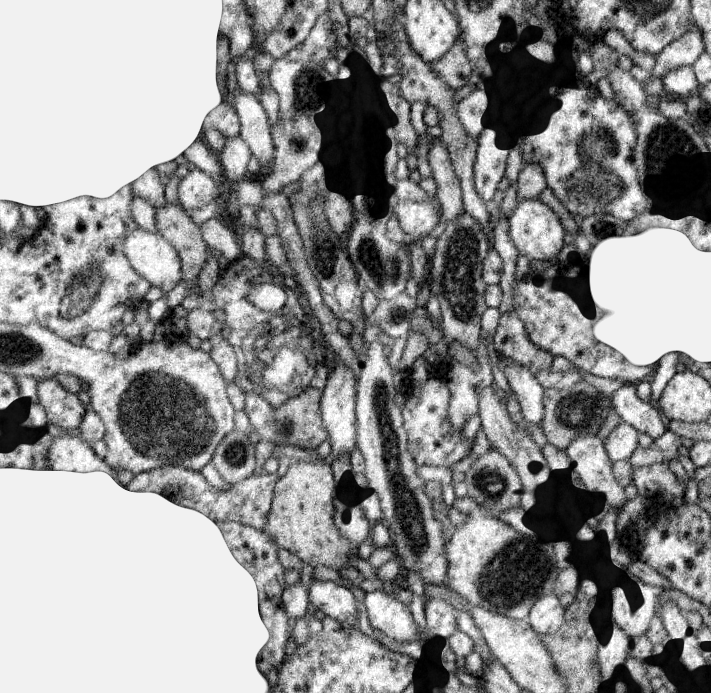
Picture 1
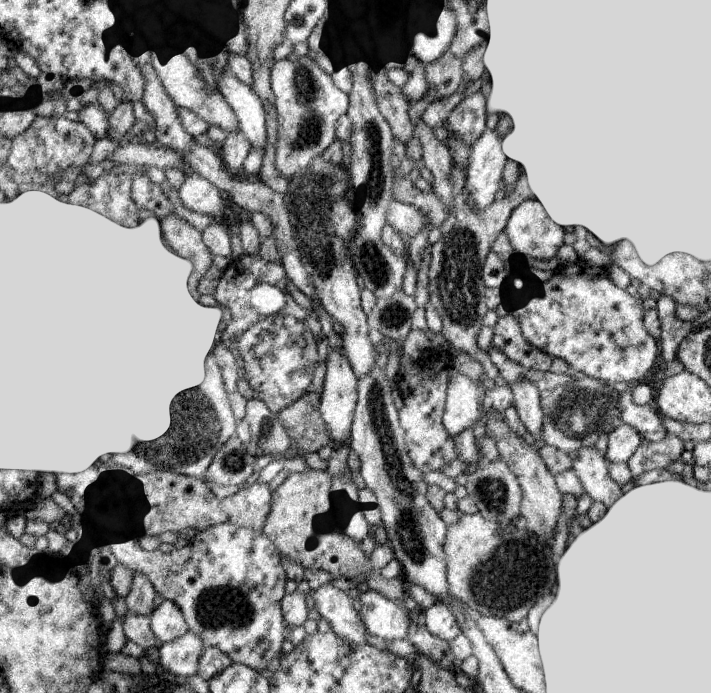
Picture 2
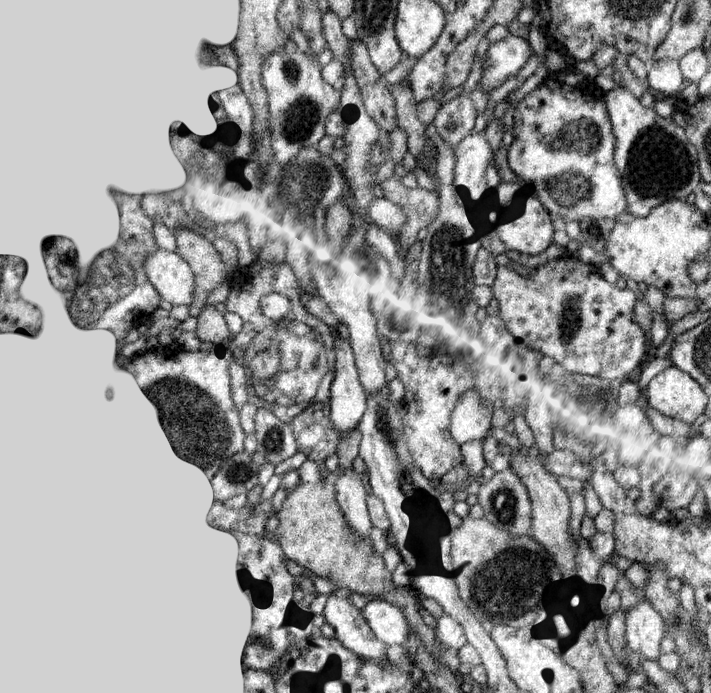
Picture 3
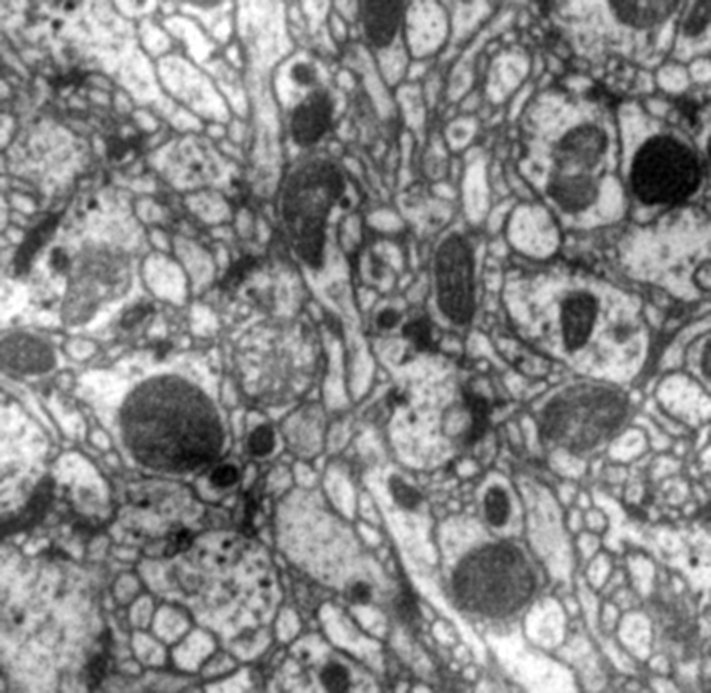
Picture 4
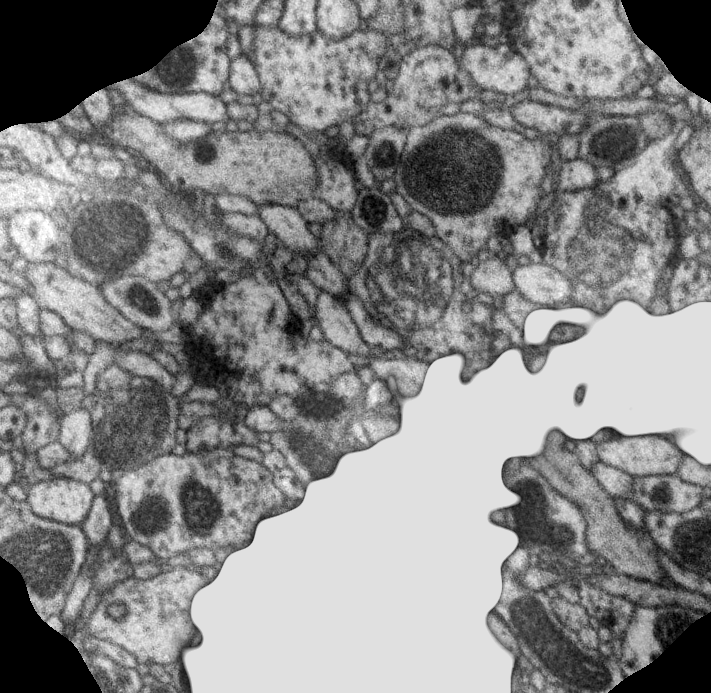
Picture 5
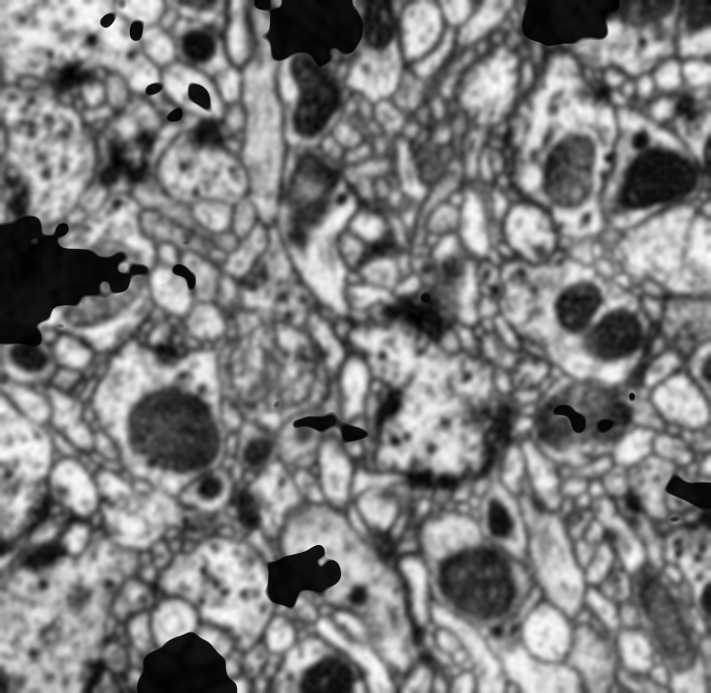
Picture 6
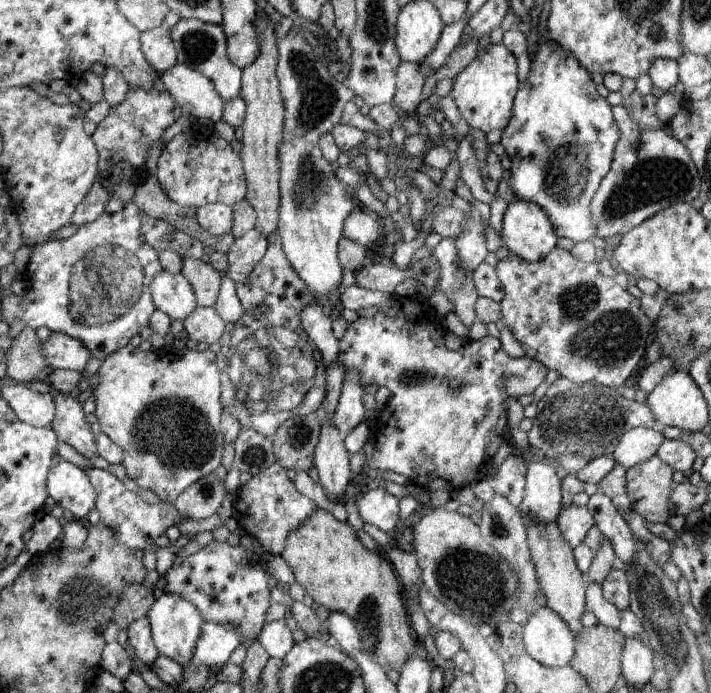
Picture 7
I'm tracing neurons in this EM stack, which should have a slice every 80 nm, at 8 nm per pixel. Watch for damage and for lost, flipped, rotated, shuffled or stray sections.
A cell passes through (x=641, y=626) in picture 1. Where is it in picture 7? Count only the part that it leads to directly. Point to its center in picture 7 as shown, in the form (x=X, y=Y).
(x=637, y=669)

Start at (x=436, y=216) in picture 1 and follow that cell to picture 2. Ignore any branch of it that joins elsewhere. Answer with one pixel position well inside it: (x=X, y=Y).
(x=409, y=221)

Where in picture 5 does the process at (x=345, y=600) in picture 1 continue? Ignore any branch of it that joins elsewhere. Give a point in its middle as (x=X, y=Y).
(x=160, y=107)

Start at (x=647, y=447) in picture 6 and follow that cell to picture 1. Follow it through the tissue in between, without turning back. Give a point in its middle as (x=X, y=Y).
(x=622, y=443)

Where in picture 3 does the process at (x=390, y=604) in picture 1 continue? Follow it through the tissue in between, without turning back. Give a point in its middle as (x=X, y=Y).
(x=389, y=624)

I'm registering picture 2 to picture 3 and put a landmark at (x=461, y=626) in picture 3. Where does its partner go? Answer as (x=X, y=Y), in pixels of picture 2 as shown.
(x=452, y=621)

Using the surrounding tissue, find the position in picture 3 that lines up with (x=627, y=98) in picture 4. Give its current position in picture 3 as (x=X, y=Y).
(x=618, y=93)

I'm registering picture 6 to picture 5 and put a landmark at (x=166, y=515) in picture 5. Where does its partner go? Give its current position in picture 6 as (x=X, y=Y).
(x=608, y=325)

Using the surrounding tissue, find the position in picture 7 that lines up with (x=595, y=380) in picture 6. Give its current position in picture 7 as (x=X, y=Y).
(x=595, y=380)

